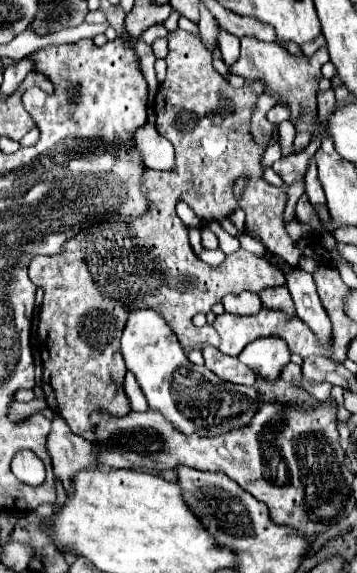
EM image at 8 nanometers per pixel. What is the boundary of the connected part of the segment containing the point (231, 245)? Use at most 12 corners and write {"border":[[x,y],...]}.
{"border":[[211,221],[209,229],[219,237],[219,247],[225,255],[241,247],[239,239],[223,231]]}

